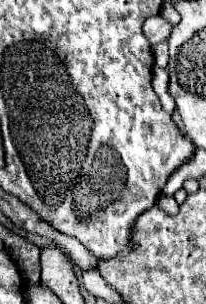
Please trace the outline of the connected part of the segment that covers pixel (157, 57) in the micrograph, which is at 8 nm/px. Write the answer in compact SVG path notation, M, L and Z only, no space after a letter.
M160 42L154 46L154 62L160 68L168 66L168 44L166 42Z

